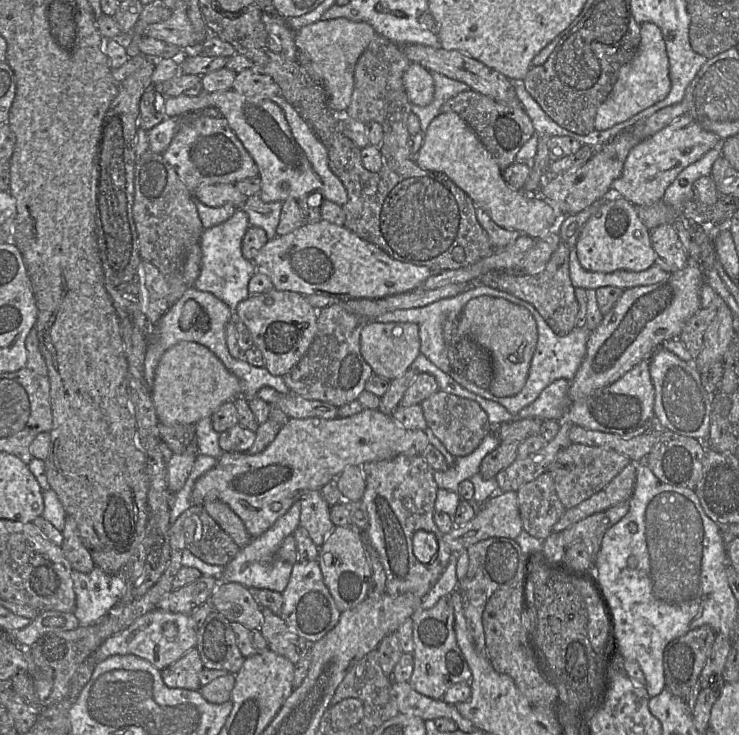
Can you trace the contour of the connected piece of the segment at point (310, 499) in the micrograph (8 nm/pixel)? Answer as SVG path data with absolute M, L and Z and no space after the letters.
M312 490L300 498L300 525L304 527L313 542L320 547L328 534L334 529L330 517L330 505L321 490Z

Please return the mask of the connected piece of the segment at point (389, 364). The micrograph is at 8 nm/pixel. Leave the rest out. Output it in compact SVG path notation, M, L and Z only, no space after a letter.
M370 321L361 331L360 351L374 375L388 380L403 376L420 353L419 326L411 322L379 323Z

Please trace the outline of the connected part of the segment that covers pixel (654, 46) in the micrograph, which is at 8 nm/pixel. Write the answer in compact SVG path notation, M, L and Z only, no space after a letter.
M652 22L640 25L641 41L634 58L622 66L612 91L599 106L595 129L606 130L664 99L671 89L669 58L660 27Z

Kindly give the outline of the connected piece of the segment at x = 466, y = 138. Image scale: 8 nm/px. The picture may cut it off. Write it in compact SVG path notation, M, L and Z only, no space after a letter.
M441 112L430 123L424 137L423 144L415 157L416 164L432 172L446 175L457 187L464 191L475 203L476 207L484 208L493 221L501 227L517 230L521 234L534 239L541 237L545 232L554 229L563 215L538 194L528 194L511 188L502 176L502 170L490 152L480 141L474 130L454 112Z

